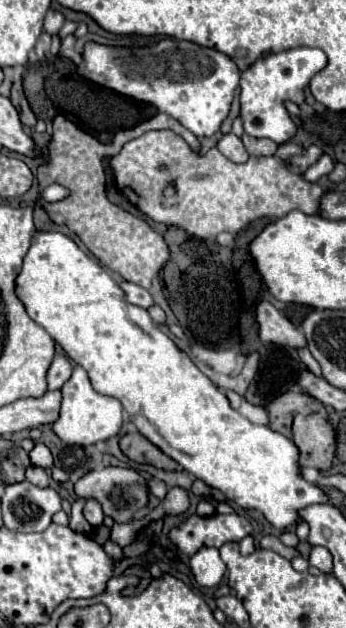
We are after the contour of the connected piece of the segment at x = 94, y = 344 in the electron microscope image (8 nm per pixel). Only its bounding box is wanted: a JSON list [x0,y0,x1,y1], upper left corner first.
[17,232,329,530]

